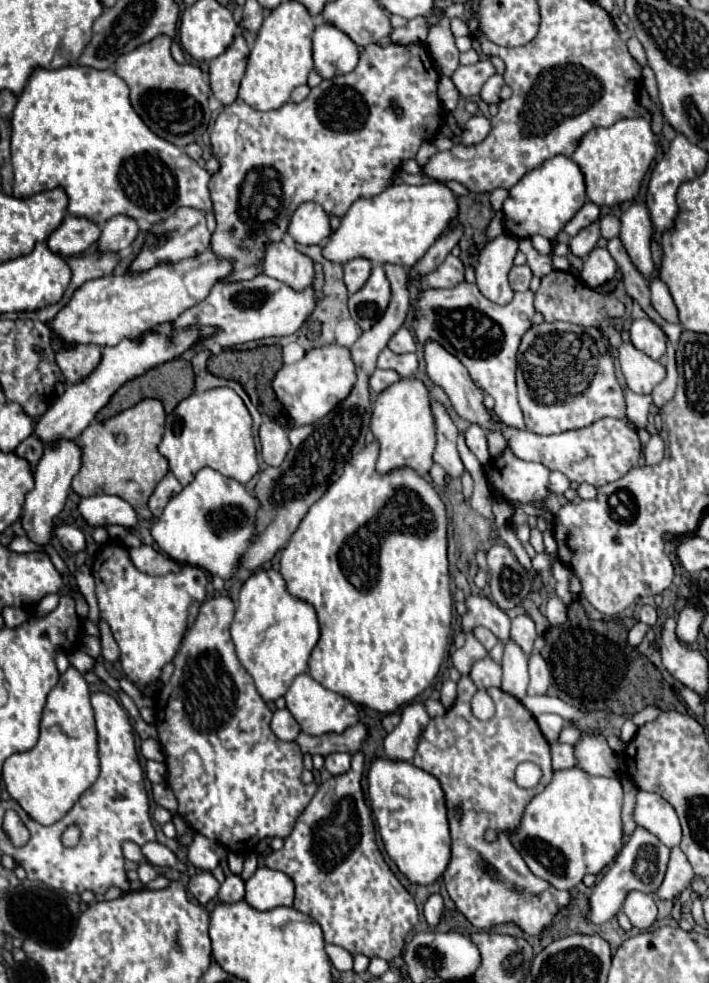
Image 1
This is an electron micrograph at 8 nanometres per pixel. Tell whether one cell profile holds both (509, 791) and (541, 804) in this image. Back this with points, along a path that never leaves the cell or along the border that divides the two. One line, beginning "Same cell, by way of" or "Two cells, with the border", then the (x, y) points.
Two cells, with the border (554, 771), (551, 783), (528, 803), (523, 819), (520, 819), (519, 829), (510, 837), (512, 845), (523, 856)

